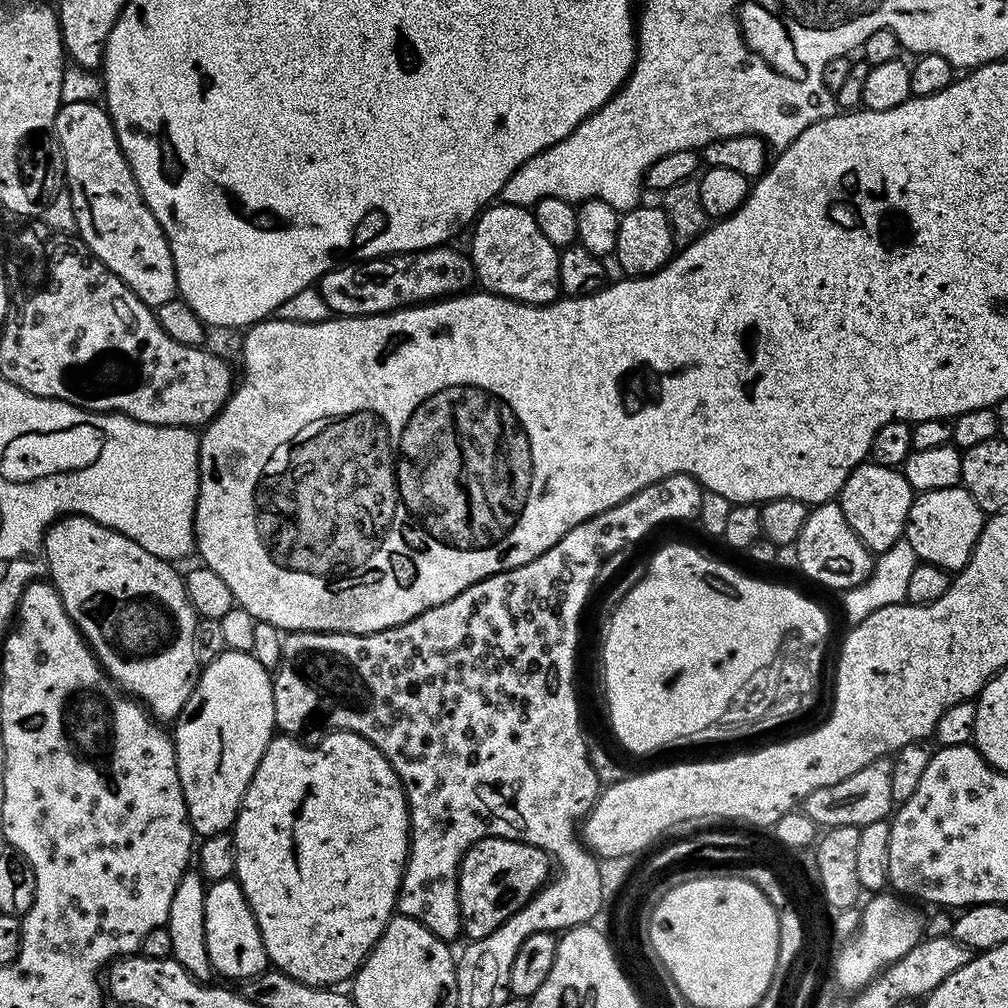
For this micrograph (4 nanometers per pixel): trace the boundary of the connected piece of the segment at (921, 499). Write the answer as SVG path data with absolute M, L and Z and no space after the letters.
M963 486L921 492L910 506L903 539L914 546L917 561L945 568L955 574L966 566L984 529L986 514Z

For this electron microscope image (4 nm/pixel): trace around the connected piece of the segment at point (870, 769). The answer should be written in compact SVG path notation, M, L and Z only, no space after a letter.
M891 759L876 760L870 766L858 770L858 774L850 774L850 778L842 778L842 782L834 782L834 786L822 786L814 790L802 801L803 811L822 828L838 825L854 825L861 828L869 825L870 822L888 820L894 808L890 794L891 769Z

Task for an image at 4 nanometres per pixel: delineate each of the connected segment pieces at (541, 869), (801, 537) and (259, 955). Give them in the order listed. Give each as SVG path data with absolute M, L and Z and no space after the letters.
M487 836L474 842L460 859L457 878L457 898L460 907L460 926L469 941L486 938L498 926L514 915L535 892L550 879L554 868L547 852L538 846L505 836Z
M836 502L815 505L809 511L806 526L802 526L802 534L798 534L794 551L801 570L824 588L847 590L858 586L871 574L874 563L873 553L868 551L858 534L850 530L850 522L846 522L846 514L842 514Z
M234 878L226 880L213 880L207 885L206 894L206 954L210 954L213 973L217 977L223 978L228 982L240 980L247 982L254 976L260 976L269 971L270 965L266 946L262 942L262 934L258 930L258 922L254 918L254 910L250 910L250 902L246 900L246 894L240 883Z

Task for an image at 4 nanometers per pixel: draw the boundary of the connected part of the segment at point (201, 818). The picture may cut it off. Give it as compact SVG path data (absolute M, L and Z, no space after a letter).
M225 650L203 665L196 688L174 721L178 778L186 798L188 821L197 837L222 836L235 825L250 778L254 778L254 770L258 770L258 762L262 762L262 754L266 754L266 746L277 731L273 679L273 673L255 660L251 652Z

